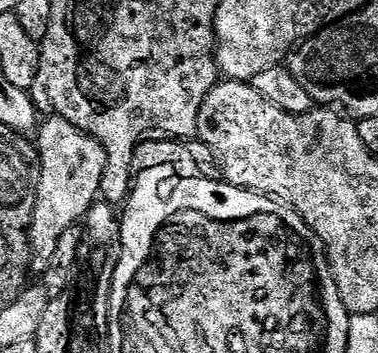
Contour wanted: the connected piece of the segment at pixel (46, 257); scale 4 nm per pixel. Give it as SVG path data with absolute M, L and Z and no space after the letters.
M51 115L49 119L46 121L43 119L36 132L36 137L38 136L36 167L40 170L40 182L36 190L36 210L32 210L30 223L30 271L34 274L40 274L54 262L56 246L60 243L64 230L85 221L88 210L99 199L106 169L106 151L98 140L72 126L67 120L61 120L59 116Z

